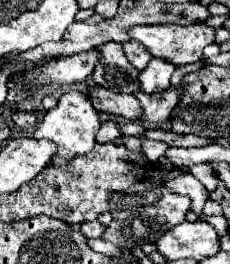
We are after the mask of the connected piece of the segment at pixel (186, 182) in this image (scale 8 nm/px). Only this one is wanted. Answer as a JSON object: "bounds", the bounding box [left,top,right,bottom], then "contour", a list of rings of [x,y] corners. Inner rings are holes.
{"bounds":[165,173,209,215],"contour":[[[187,173],[187,175],[179,175],[179,177],[175,177],[175,179],[165,181],[165,185],[171,187],[171,191],[175,191],[175,193],[181,193],[181,195],[191,197],[195,215],[203,215],[203,205],[205,205],[205,201],[209,199],[209,191],[207,191],[205,185],[199,183],[193,175],[189,175],[189,173]]]}

